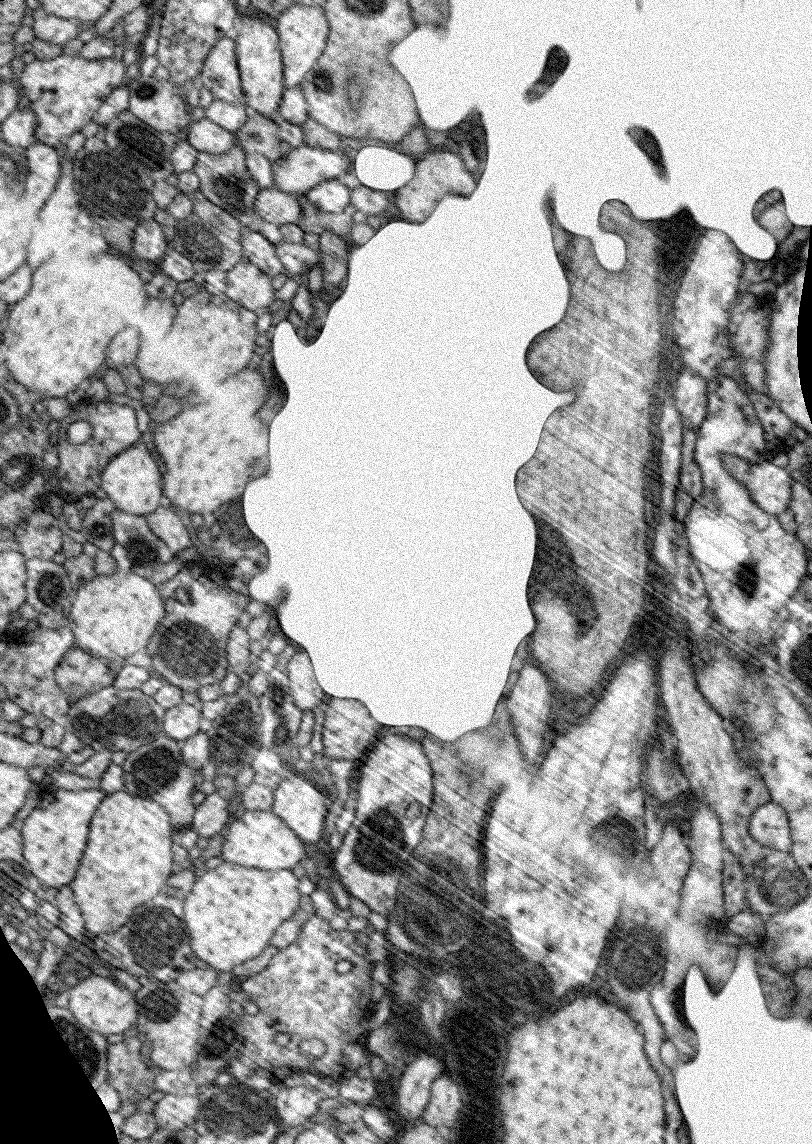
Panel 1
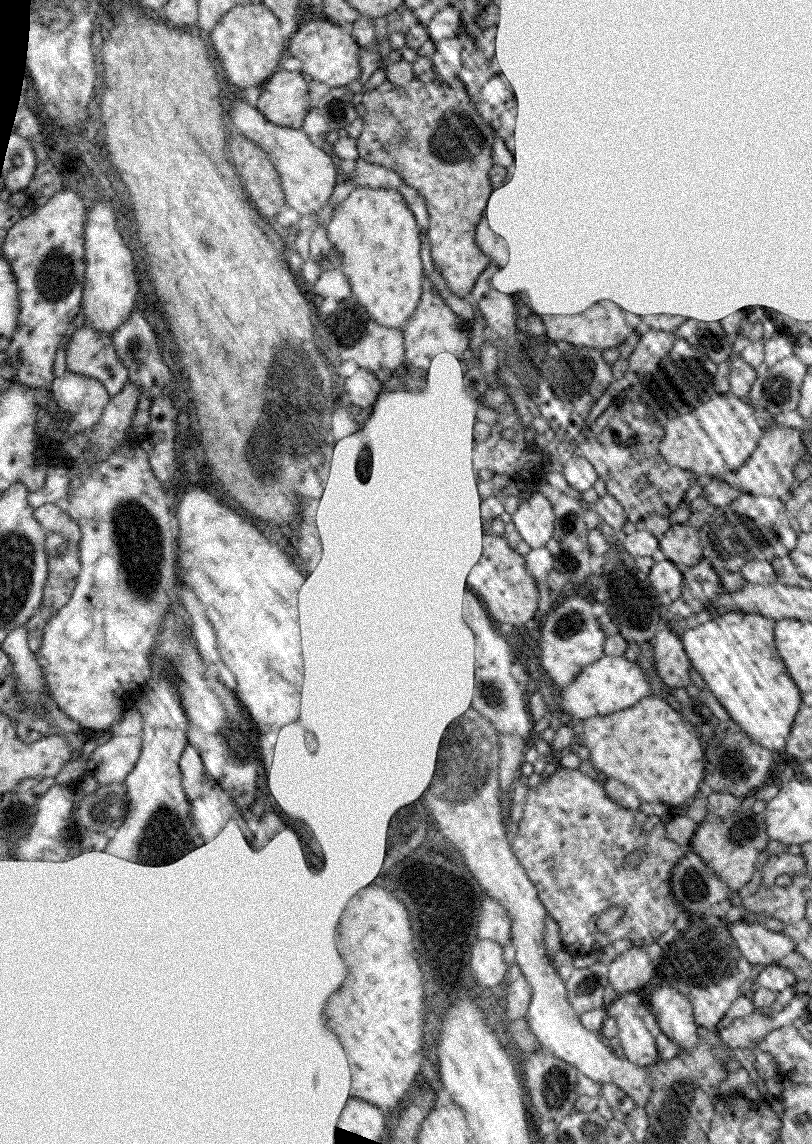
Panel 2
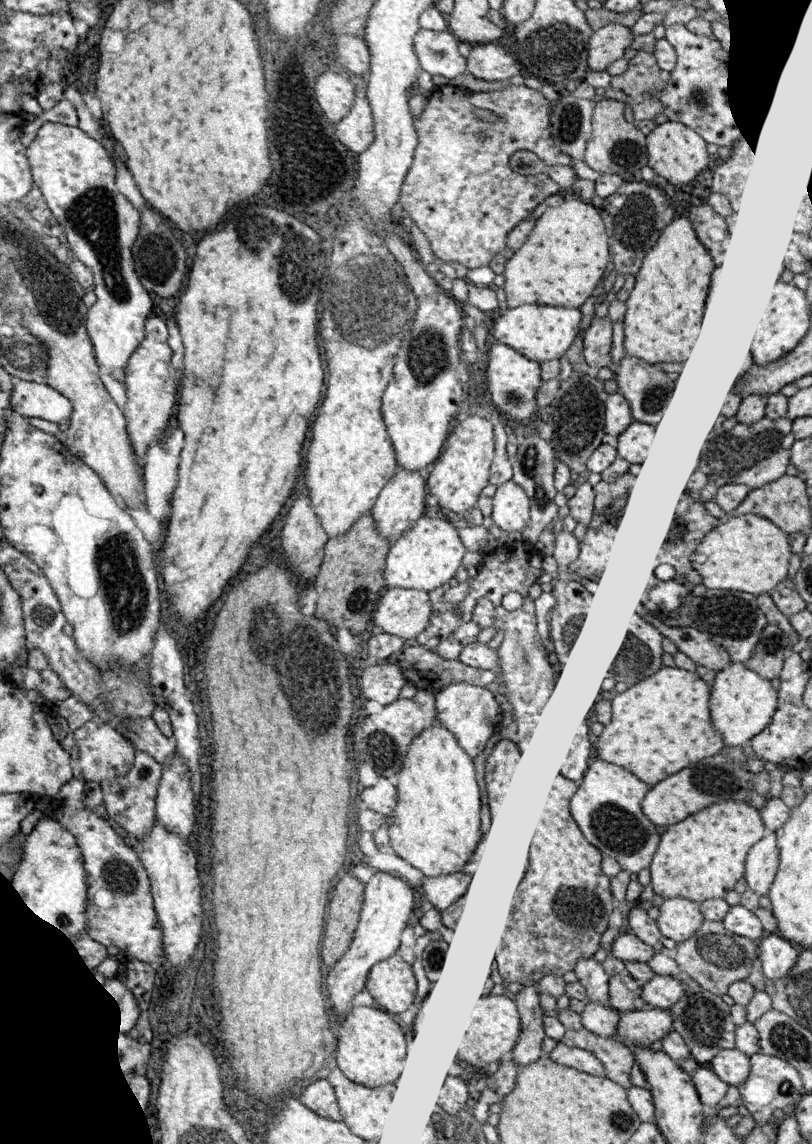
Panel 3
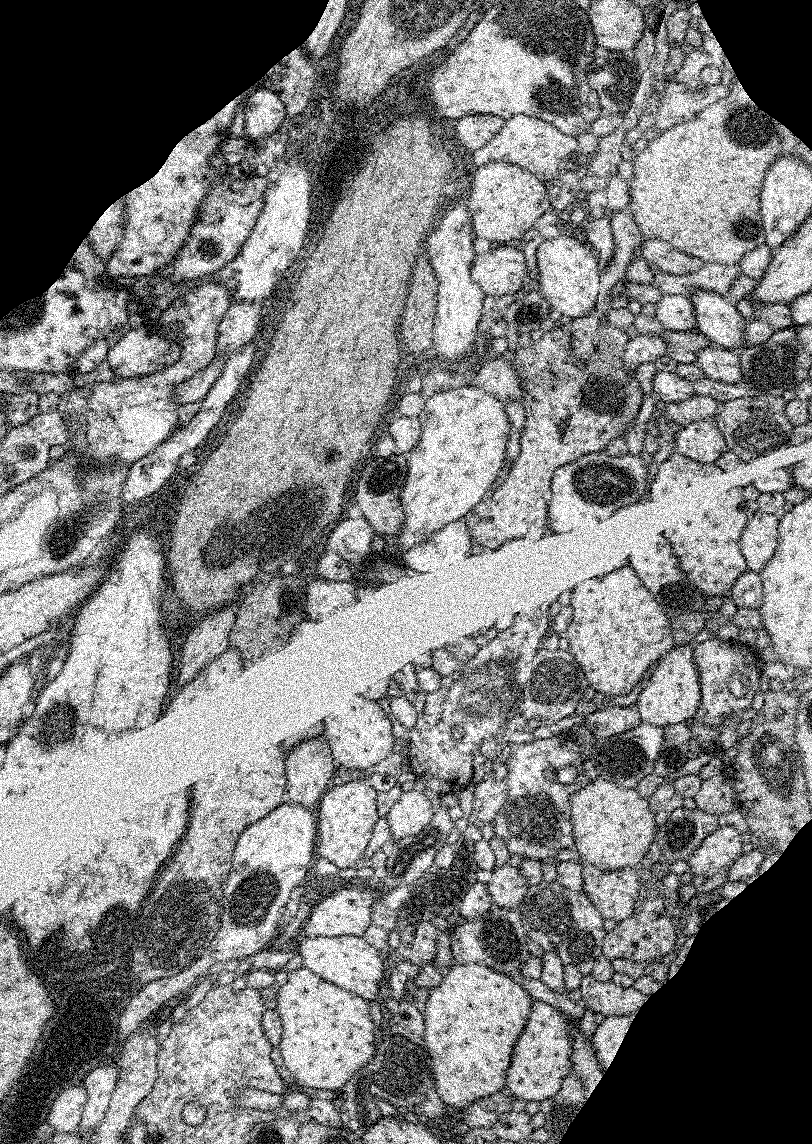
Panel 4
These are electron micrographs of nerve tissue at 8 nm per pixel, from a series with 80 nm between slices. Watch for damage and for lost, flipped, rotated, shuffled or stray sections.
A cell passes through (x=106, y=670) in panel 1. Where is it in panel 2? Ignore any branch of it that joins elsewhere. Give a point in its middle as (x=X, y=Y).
(x=769, y=472)

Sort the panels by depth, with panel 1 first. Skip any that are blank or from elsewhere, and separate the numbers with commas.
1, 4, 3, 2

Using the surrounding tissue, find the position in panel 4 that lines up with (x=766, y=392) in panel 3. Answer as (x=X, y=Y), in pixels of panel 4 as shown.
(x=558, y=987)

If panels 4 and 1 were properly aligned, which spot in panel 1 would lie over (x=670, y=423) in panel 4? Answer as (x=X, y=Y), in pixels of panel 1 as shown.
(x=276, y=284)

